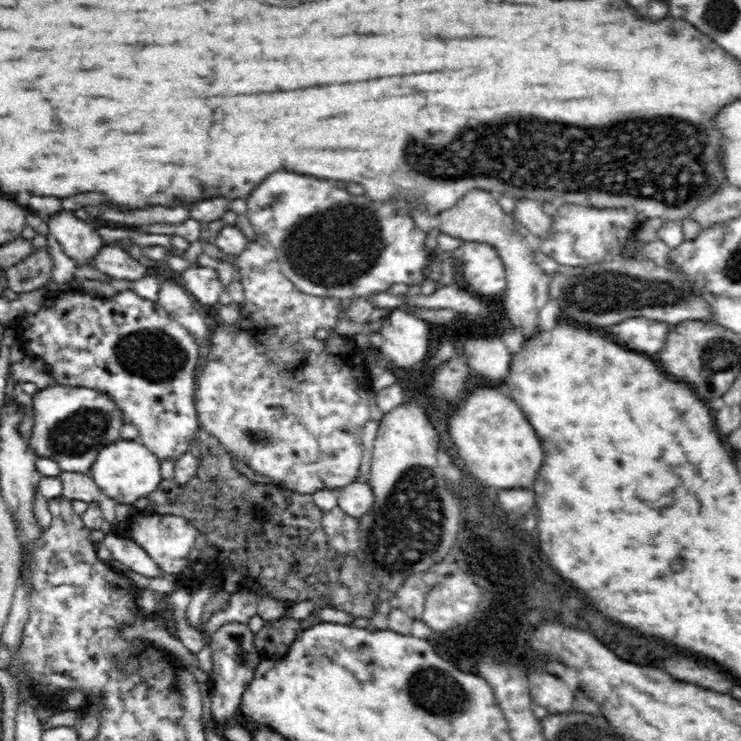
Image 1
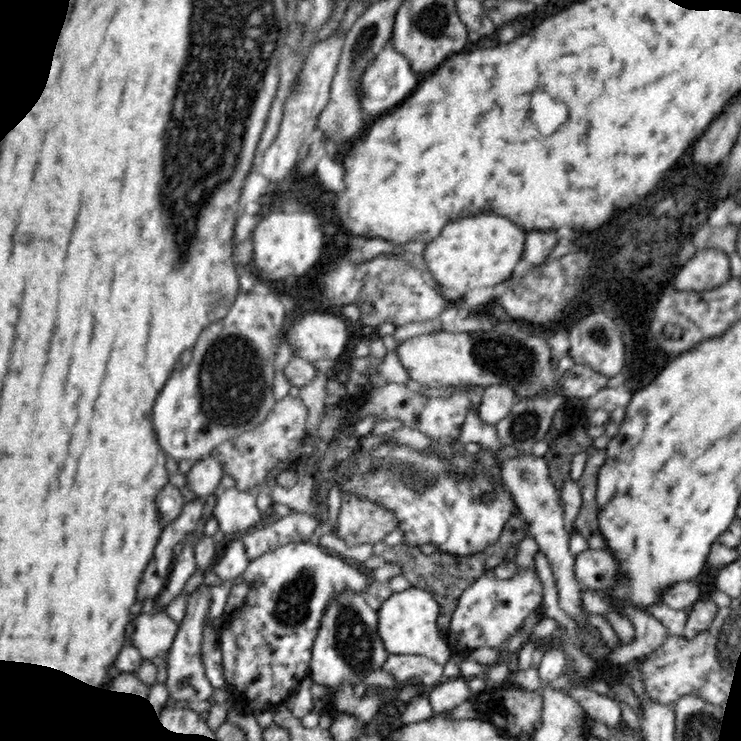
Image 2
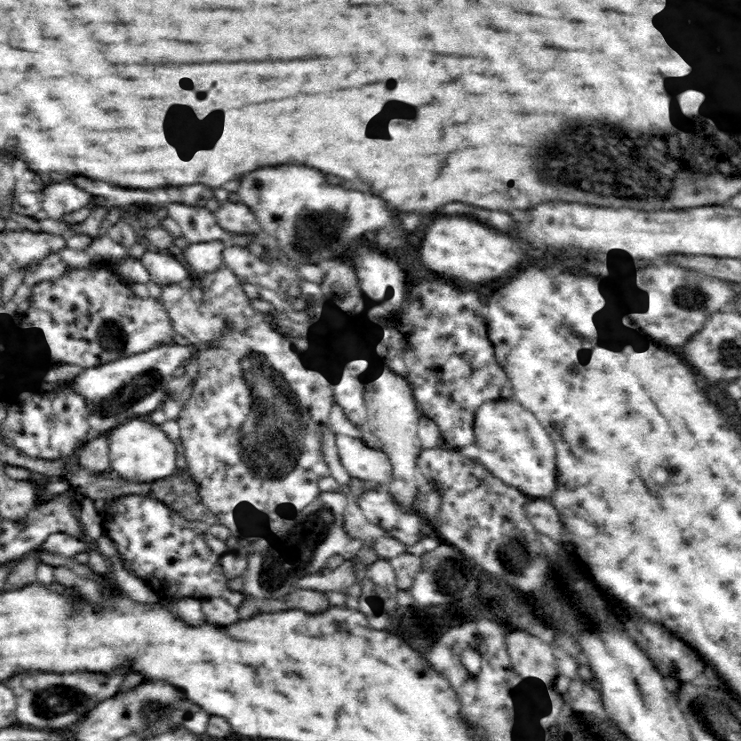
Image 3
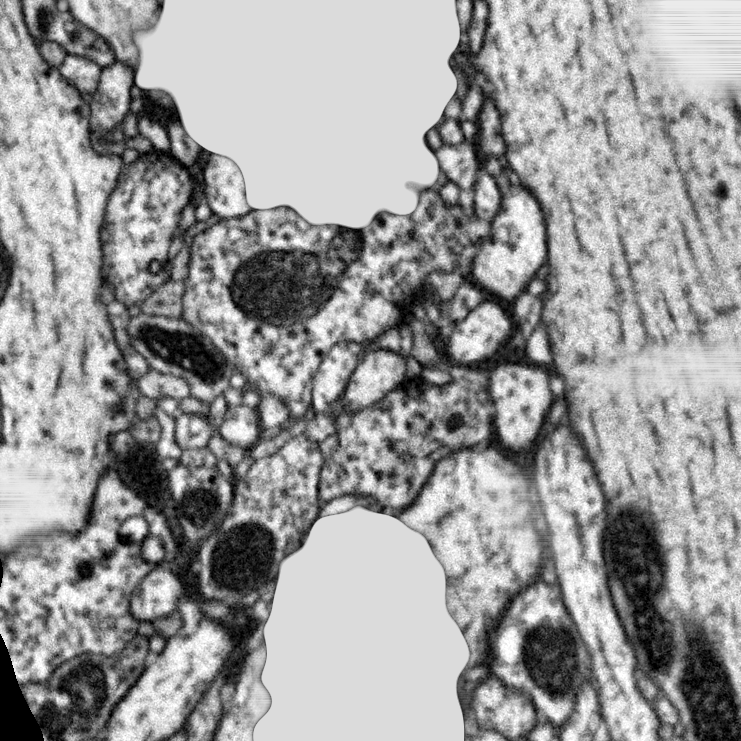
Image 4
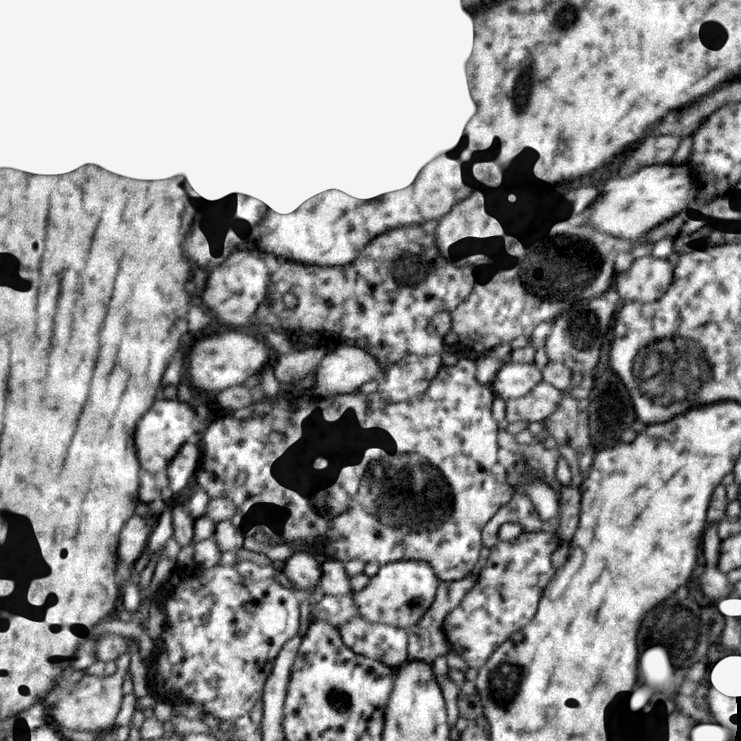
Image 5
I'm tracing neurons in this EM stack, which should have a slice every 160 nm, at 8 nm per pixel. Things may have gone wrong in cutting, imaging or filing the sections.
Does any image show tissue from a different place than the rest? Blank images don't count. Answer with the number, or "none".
none

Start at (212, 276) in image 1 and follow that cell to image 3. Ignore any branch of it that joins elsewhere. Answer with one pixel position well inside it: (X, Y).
(205, 258)

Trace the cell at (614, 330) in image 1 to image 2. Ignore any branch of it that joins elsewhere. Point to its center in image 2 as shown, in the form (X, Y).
(388, 80)

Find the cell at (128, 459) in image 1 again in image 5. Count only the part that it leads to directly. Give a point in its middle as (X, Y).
(400, 594)

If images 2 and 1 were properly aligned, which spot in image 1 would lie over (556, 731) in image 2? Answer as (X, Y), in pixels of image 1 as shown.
(59, 630)

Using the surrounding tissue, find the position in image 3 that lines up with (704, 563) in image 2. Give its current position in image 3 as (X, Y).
(255, 738)

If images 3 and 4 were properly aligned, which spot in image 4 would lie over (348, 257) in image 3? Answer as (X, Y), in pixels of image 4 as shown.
(472, 316)

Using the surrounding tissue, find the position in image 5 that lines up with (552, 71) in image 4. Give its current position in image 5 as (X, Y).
(72, 554)

